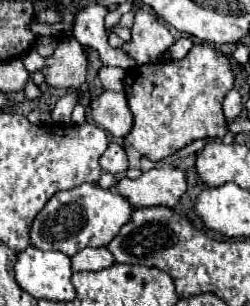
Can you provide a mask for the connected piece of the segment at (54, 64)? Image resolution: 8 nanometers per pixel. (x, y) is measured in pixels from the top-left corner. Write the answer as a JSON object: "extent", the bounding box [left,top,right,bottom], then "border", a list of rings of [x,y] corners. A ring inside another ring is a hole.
{"extent":[23,37,87,88],"border":[[[64,37],[49,58],[41,58],[35,48],[23,56],[25,68],[33,74],[41,70],[45,82],[53,88],[79,88],[85,82],[87,58],[81,44],[73,37]]]}

